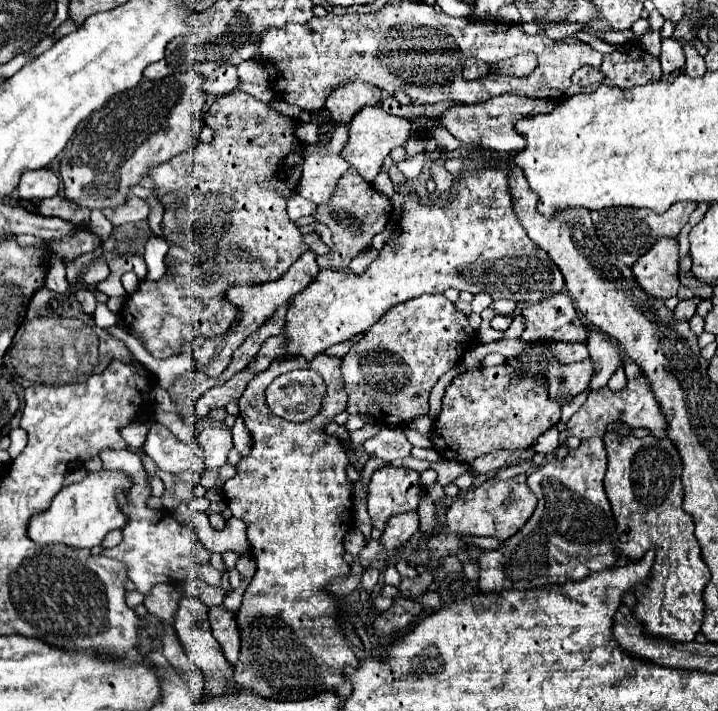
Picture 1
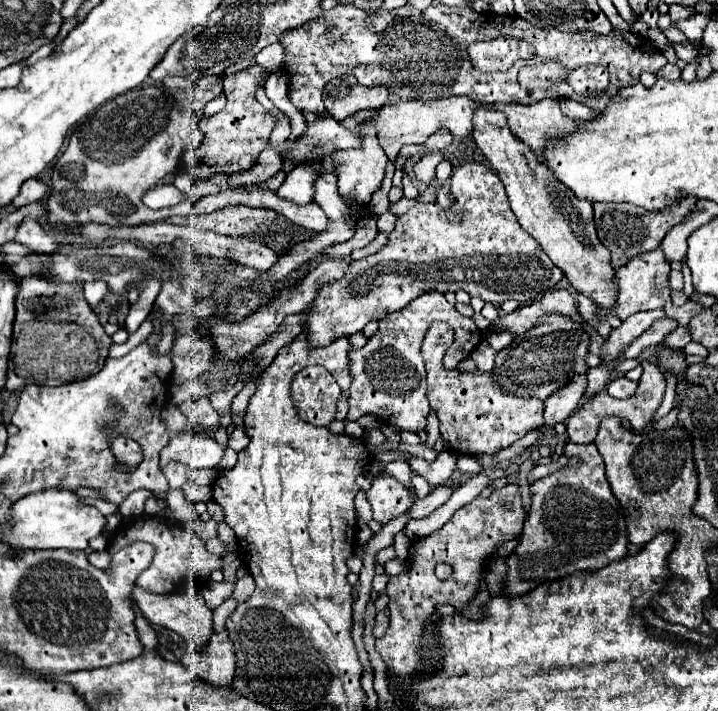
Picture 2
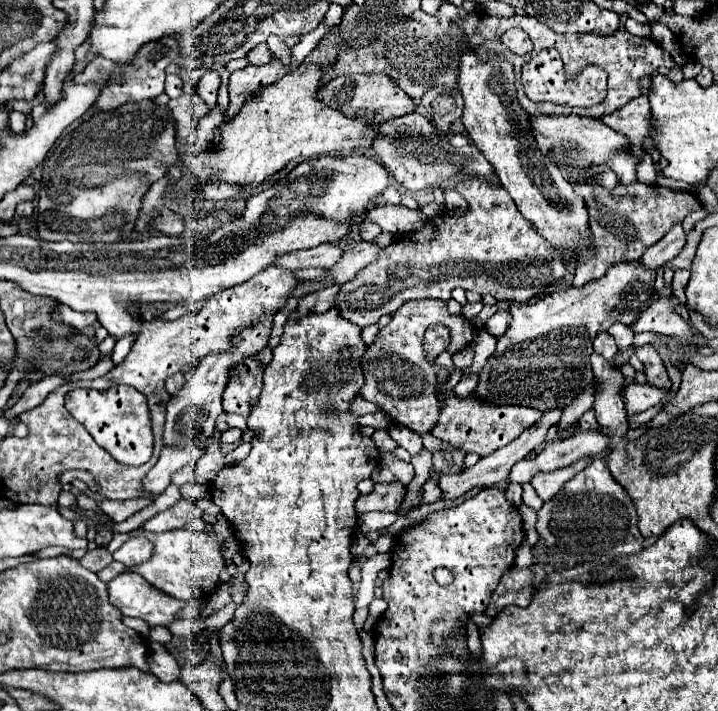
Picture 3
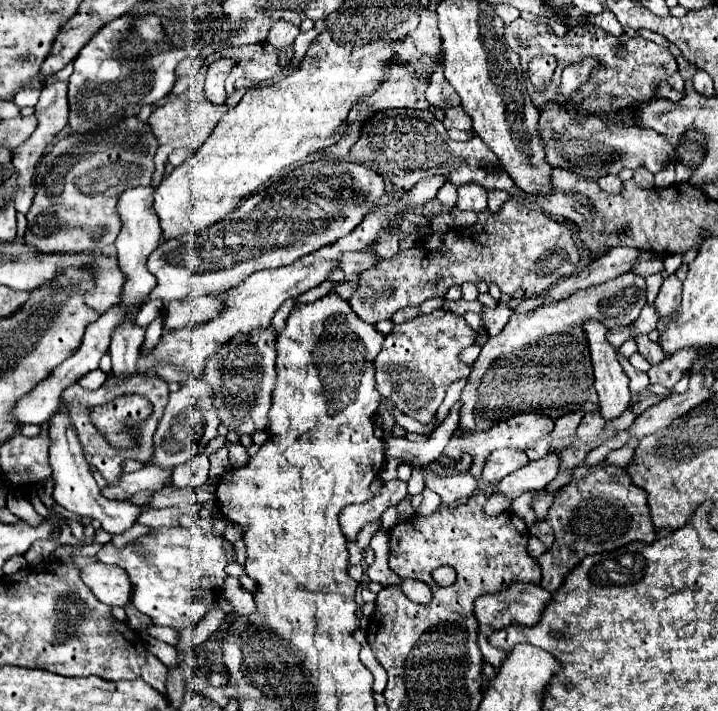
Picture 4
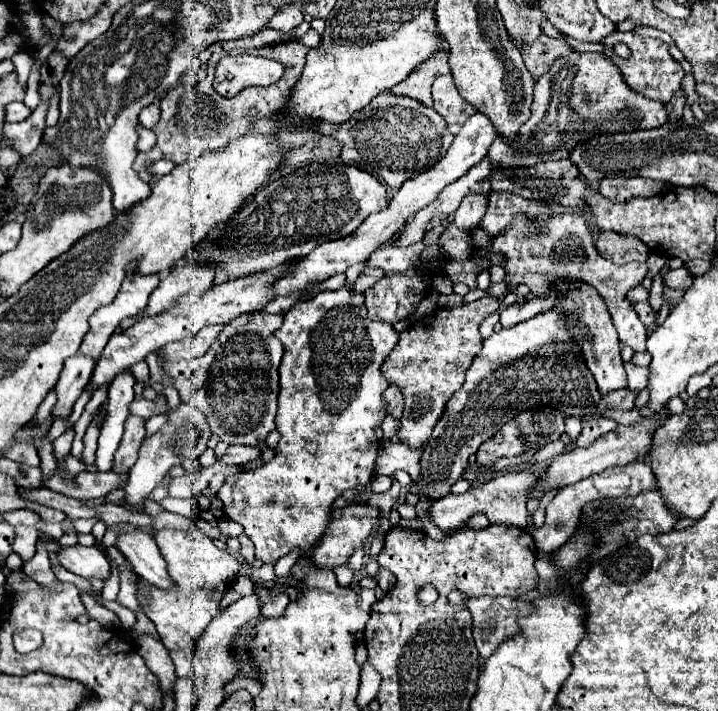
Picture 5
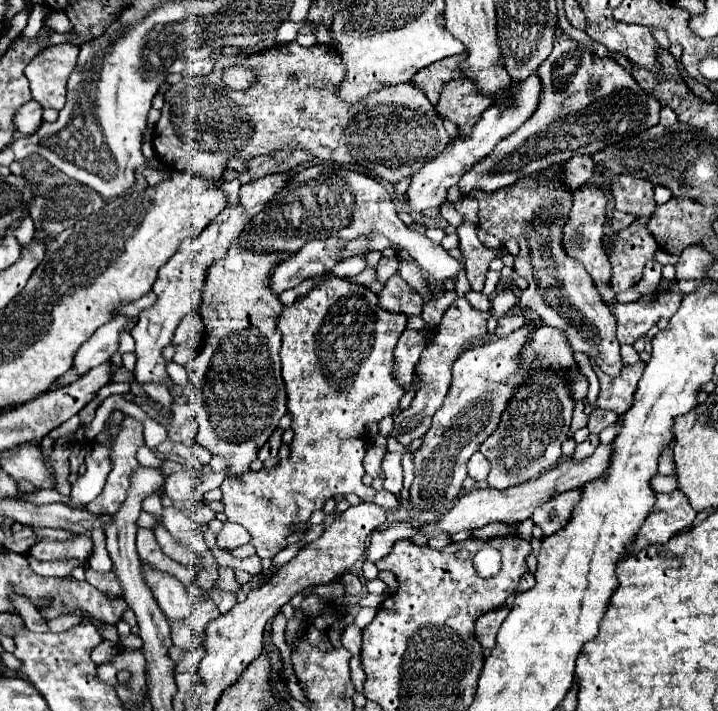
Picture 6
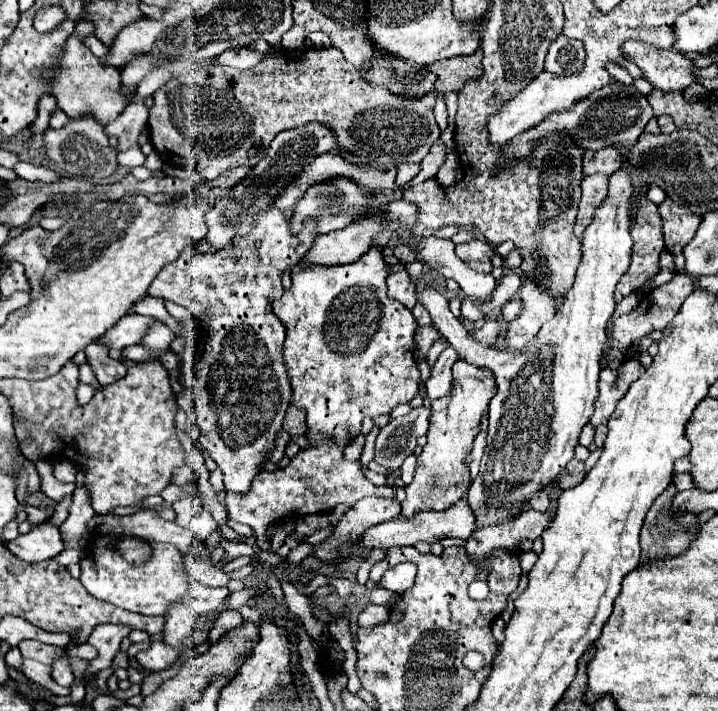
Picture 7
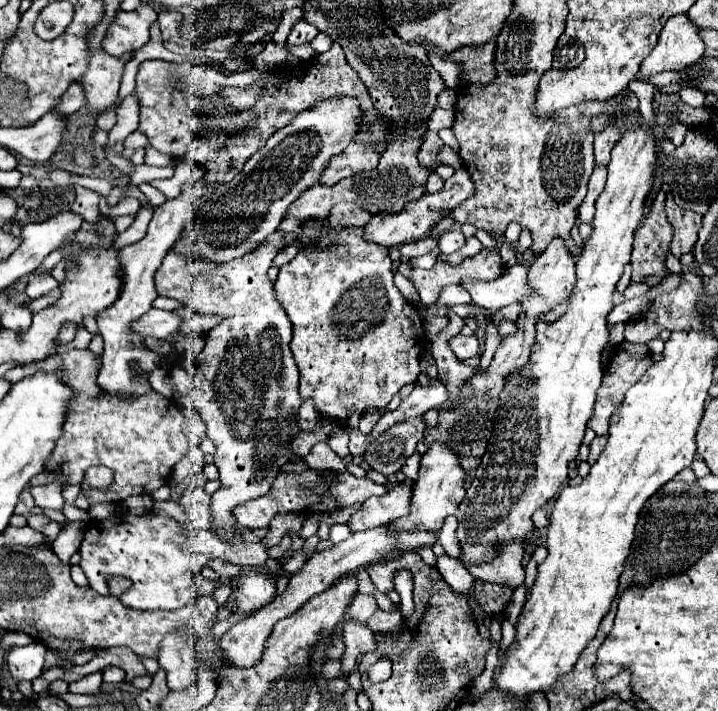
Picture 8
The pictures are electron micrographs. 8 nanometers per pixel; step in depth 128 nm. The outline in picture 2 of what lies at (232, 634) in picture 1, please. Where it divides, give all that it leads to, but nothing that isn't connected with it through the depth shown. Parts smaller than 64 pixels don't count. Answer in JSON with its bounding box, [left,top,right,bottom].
[196,581,236,686]

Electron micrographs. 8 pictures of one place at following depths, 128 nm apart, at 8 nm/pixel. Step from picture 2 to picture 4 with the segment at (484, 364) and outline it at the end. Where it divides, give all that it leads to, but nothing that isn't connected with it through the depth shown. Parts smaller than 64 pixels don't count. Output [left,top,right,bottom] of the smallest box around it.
[382,400,460,466]

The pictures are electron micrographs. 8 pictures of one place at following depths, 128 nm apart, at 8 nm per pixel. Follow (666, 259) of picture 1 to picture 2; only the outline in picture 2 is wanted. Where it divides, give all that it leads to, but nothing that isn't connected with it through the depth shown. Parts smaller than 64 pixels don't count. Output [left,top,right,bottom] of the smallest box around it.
[600,248,702,326]

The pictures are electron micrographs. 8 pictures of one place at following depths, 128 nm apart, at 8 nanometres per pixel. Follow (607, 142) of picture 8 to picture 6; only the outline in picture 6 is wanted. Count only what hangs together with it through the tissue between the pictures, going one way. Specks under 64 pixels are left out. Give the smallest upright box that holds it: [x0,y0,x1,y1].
[562,156,596,192]

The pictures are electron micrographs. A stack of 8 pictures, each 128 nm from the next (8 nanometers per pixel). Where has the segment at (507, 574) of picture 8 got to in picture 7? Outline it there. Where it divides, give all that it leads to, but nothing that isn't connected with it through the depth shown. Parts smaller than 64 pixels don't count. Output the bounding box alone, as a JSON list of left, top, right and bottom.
[464,510,552,562]

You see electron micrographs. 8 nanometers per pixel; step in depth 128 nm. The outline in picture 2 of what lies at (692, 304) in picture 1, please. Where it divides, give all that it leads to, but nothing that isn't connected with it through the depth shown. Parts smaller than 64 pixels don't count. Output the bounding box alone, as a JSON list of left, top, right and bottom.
[624,316,678,358]

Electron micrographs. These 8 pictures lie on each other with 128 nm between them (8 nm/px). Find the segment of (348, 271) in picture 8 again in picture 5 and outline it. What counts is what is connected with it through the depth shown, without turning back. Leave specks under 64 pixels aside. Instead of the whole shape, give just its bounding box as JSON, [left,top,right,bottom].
[218,288,398,564]

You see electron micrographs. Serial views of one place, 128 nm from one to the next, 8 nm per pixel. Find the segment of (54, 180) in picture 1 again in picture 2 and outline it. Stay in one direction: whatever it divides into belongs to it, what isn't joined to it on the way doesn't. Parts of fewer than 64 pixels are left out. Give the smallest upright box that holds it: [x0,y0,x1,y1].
[12,178,48,208]

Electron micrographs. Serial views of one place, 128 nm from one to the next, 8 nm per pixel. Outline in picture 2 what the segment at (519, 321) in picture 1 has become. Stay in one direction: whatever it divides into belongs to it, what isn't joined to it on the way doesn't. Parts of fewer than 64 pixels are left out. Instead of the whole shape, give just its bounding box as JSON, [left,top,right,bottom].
[488,330,516,350]

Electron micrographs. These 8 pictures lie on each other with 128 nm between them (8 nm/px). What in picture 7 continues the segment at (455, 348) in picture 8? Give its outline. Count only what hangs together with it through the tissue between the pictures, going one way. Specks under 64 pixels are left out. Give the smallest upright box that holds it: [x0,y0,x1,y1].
[412,170,632,528]

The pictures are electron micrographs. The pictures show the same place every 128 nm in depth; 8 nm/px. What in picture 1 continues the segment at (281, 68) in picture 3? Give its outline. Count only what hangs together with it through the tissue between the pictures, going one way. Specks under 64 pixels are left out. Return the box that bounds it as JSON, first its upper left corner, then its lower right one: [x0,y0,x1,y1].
[122,90,308,358]

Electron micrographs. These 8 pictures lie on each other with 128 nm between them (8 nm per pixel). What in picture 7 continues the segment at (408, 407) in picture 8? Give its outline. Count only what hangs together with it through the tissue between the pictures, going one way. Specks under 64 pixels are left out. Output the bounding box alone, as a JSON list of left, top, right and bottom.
[426,346,458,400]

